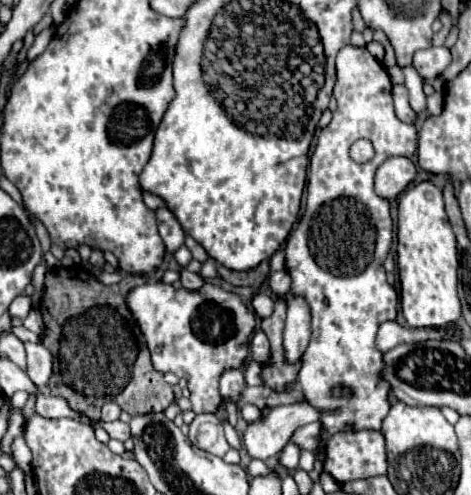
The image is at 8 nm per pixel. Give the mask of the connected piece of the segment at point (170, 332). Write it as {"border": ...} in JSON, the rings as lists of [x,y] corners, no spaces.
{"border":[[[156,281],[144,283],[128,291],[126,305],[146,337],[154,369],[174,373],[188,381],[194,413],[216,413],[222,401],[218,393],[222,371],[230,367],[240,369],[248,359],[248,339],[256,327],[254,313],[238,295],[212,283],[204,283],[196,293]]]}

